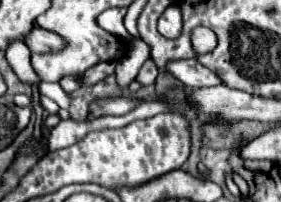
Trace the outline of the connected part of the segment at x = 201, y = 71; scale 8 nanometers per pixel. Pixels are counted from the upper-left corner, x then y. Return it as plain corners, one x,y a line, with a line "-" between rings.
170,60
166,64
166,72
182,84
188,84
190,88
220,84
220,78
212,70
202,66
198,60

